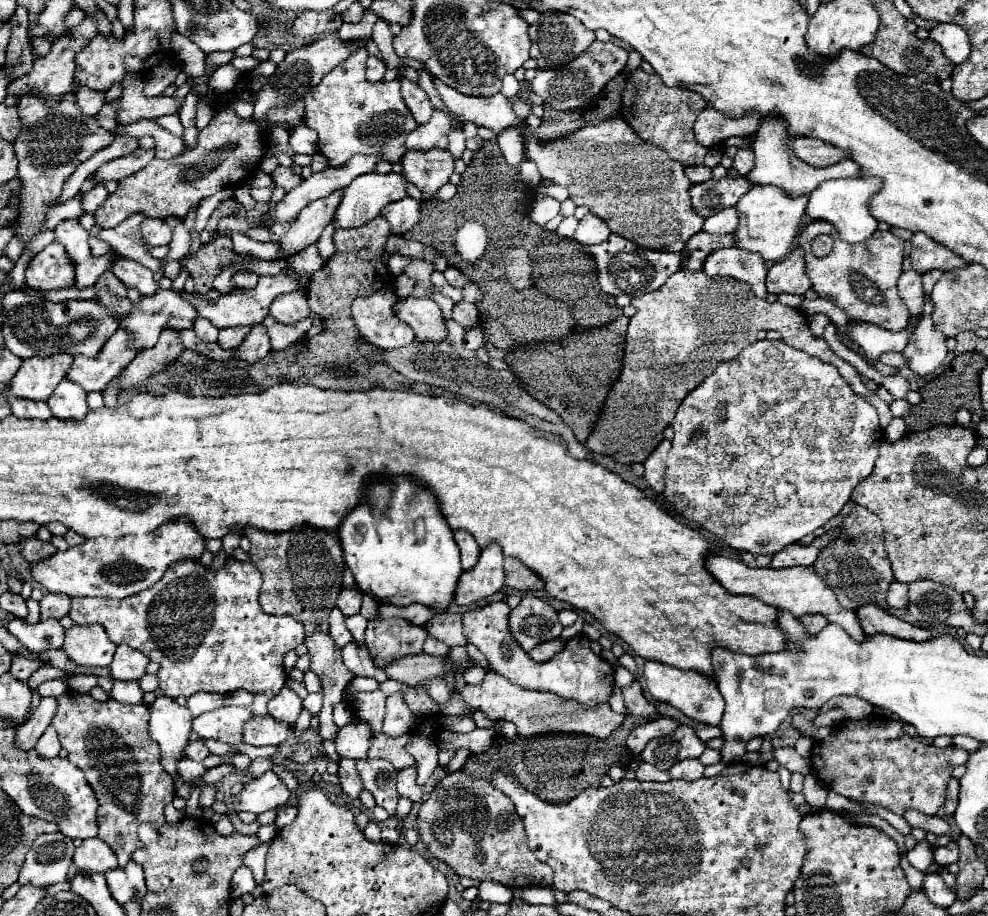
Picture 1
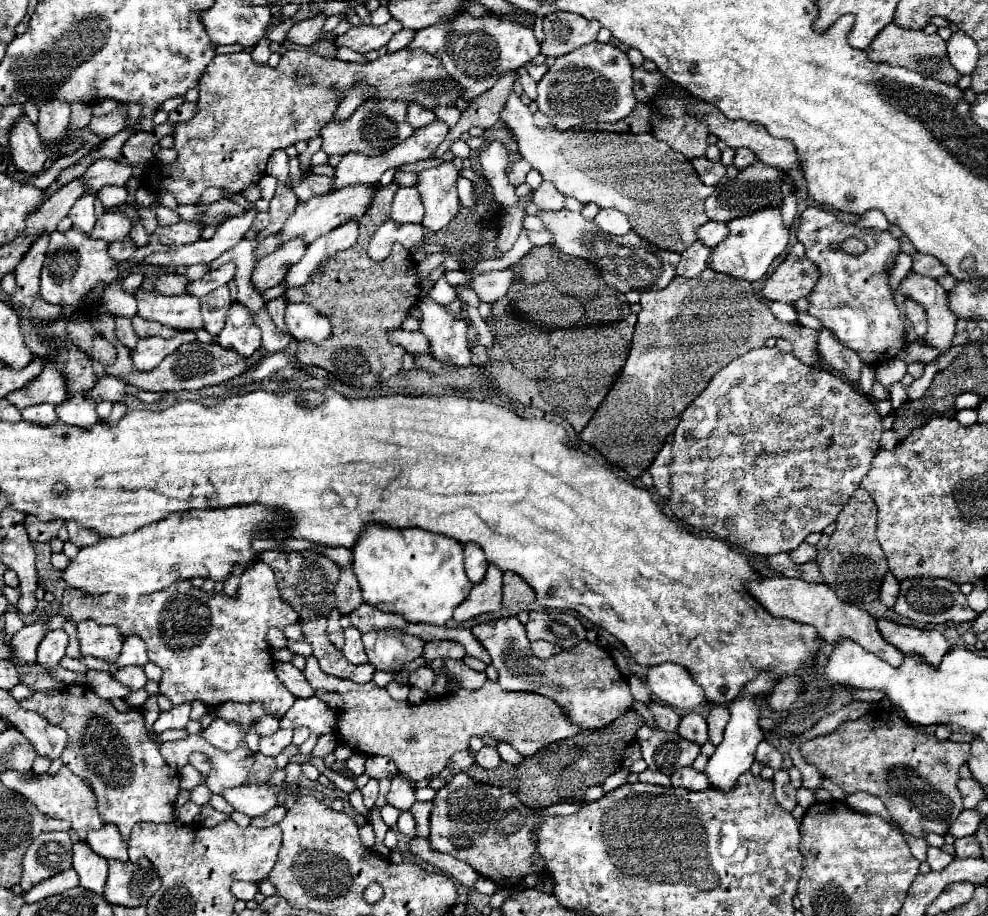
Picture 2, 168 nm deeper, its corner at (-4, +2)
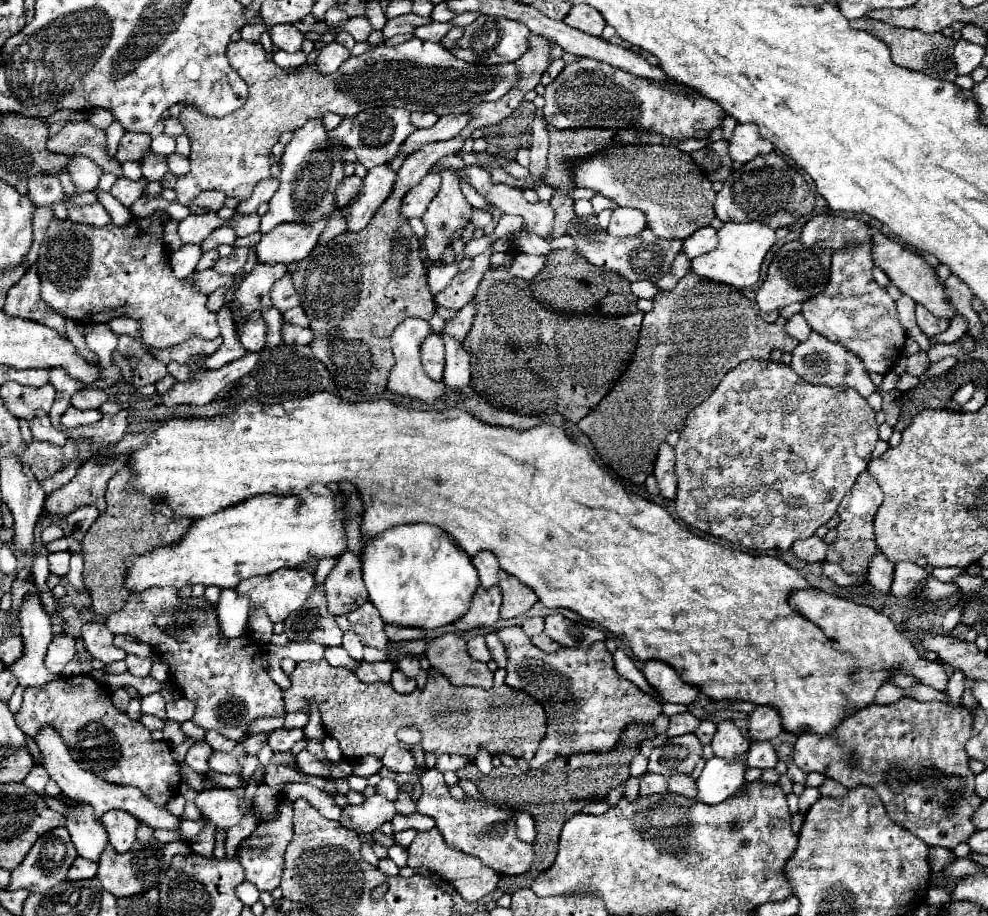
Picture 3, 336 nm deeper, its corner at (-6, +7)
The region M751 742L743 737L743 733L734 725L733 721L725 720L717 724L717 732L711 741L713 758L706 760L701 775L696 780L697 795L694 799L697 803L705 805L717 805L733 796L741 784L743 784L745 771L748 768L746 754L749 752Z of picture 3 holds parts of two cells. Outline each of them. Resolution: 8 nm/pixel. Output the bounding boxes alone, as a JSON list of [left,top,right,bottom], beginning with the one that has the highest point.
[[711,720,751,761],[694,756,747,805]]

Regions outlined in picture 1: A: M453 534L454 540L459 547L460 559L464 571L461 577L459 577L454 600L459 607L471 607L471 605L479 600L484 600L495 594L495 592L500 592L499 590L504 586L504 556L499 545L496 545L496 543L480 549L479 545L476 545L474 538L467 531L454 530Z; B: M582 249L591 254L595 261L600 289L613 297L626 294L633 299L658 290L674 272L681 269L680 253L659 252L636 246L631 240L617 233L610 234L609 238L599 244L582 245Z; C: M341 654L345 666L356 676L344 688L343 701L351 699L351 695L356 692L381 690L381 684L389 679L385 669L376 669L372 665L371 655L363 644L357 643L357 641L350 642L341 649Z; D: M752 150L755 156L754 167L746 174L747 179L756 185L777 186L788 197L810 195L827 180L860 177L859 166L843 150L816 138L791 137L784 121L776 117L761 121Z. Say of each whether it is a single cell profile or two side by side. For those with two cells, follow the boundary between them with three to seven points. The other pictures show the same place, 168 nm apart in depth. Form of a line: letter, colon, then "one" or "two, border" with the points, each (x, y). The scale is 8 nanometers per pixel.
A: two, border (481, 549), (476, 564), (464, 571)
B: one
C: two, border (356, 677), (371, 676), (381, 683)
D: two, border (792, 137), (787, 147), (796, 157), (810, 165), (823, 167), (847, 157)

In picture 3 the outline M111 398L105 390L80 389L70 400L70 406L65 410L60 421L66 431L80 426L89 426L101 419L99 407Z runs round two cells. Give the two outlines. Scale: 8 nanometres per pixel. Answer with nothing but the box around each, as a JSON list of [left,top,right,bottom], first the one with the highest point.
[[70,388,110,411],[60,406,102,431]]

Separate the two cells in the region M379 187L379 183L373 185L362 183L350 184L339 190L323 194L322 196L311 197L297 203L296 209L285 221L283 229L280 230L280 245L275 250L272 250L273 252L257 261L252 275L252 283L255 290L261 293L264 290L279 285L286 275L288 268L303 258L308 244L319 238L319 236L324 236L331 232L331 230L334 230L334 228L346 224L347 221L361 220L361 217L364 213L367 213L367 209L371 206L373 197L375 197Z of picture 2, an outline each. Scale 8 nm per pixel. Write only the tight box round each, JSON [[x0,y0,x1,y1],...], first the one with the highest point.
[[280,183,379,245],[252,238,307,293]]

